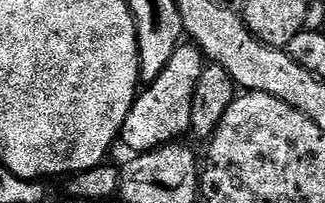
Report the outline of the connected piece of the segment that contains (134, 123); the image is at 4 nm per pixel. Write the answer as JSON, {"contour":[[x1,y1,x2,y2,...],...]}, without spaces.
{"contour":[[181,44,170,56,170,64,166,64,162,76,158,80,147,83,137,93,136,102,126,116,126,124,122,124,119,141,133,155,148,154,151,150,160,150,163,146,171,146,183,134,190,131,190,104,194,100,194,84,198,84,198,76,202,76,206,59,194,44]]}

